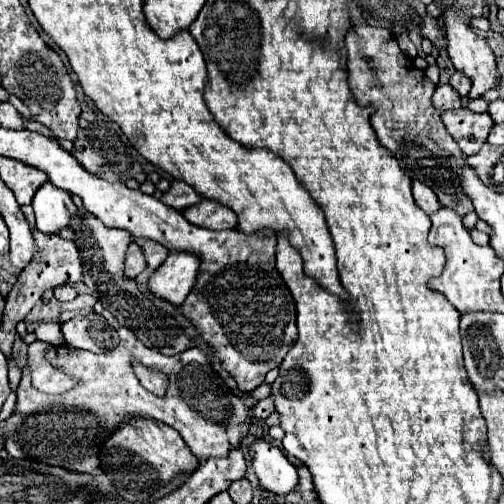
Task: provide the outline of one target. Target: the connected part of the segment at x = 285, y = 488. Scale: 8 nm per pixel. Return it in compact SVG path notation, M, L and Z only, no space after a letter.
M255 441L249 451L261 489L273 495L287 495L297 487L297 469L287 461L281 449L267 441Z

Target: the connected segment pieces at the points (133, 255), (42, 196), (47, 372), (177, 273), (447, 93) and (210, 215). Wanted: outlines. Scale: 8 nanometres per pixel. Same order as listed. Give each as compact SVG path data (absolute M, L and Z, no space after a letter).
M133 241L133 243L129 245L127 259L125 259L125 273L127 273L129 277L137 277L145 267L147 267L145 253L143 253L143 249L137 247L137 243Z
M49 181L37 189L31 205L35 209L37 229L45 235L57 235L61 229L67 229L71 219L79 213L71 195L53 187Z
M35 341L29 345L29 365L31 365L31 377L33 385L39 391L51 393L51 395L60 394L61 391L69 391L73 387L73 379L61 371L57 371L53 365L43 363L43 353L49 347L41 341Z
M171 251L165 263L151 275L149 289L161 299L181 305L195 285L199 265L199 255L189 251Z
M439 83L433 93L433 105L439 111L457 109L457 107L461 107L461 97L457 95L457 91L449 83Z
M203 199L201 203L185 209L183 215L189 223L197 227L205 227L205 229L235 229L237 227L235 211L213 199Z

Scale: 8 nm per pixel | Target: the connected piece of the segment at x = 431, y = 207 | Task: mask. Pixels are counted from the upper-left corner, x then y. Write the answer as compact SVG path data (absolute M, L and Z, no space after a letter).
M413 181L413 197L415 197L417 205L419 205L427 215L439 209L437 195L433 193L433 189L431 189L429 185L423 185L423 183L419 183L419 181Z

